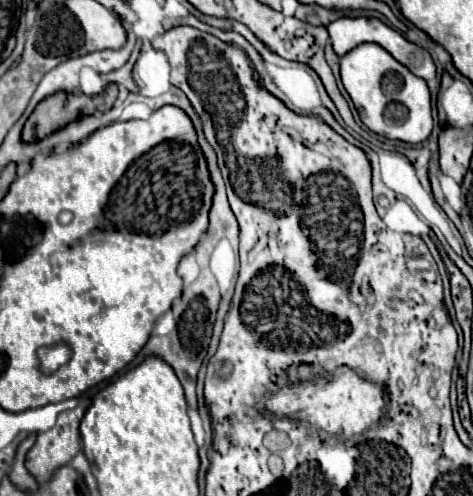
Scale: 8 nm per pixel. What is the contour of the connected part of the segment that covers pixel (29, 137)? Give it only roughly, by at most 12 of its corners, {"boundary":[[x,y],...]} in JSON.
{"boundary":[[117,85],[101,95],[57,93],[23,127],[35,143],[95,111],[109,111]]}

